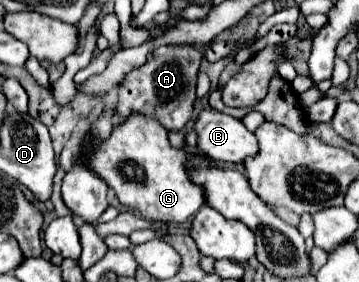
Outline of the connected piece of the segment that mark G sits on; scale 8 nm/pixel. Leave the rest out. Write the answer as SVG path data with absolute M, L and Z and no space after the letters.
M132 114L132 118L126 118L126 122L120 122L118 116L114 116L112 134L104 142L96 142L96 138L88 138L88 132L80 138L76 158L84 162L92 172L96 172L104 182L108 182L108 188L114 190L118 202L126 206L128 210L138 212L146 220L158 220L158 222L186 222L192 214L198 212L198 208L204 204L204 192L200 186L192 184L184 170L184 152L172 148L166 138L166 130L158 124L156 118L140 118L140 114Z

